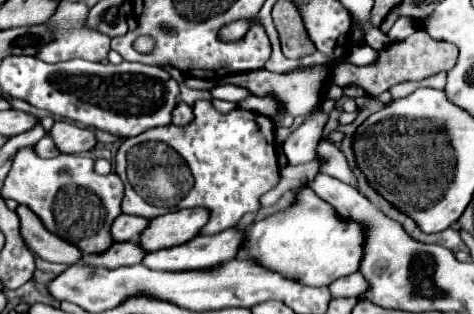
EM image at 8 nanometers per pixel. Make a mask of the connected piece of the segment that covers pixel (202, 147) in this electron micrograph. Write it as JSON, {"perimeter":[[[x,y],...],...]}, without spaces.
{"perimeter":[[[198,100],[194,104],[194,124],[190,126],[175,126],[173,123],[160,126],[154,130],[148,130],[140,136],[126,138],[116,154],[116,174],[124,180],[126,192],[122,200],[121,209],[125,214],[136,214],[144,218],[154,218],[166,212],[172,212],[170,208],[156,208],[148,202],[144,202],[128,184],[126,180],[126,152],[146,140],[158,140],[166,142],[174,148],[188,164],[192,176],[194,176],[194,188],[188,192],[186,198],[182,198],[176,206],[178,208],[208,208],[210,220],[202,228],[202,236],[218,234],[248,214],[260,210],[260,198],[268,190],[272,190],[280,180],[280,168],[276,160],[276,144],[274,144],[274,124],[272,120],[262,120],[252,112],[246,112],[242,108],[236,108],[228,114],[220,114],[212,102]]]}

